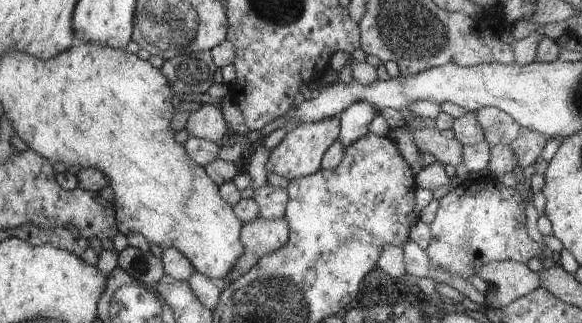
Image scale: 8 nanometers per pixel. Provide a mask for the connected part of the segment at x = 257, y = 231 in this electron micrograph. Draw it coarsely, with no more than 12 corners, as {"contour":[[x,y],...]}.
{"contour":[[284,217],[244,225],[245,251],[231,275],[218,282],[229,287],[263,256],[290,239]]}

